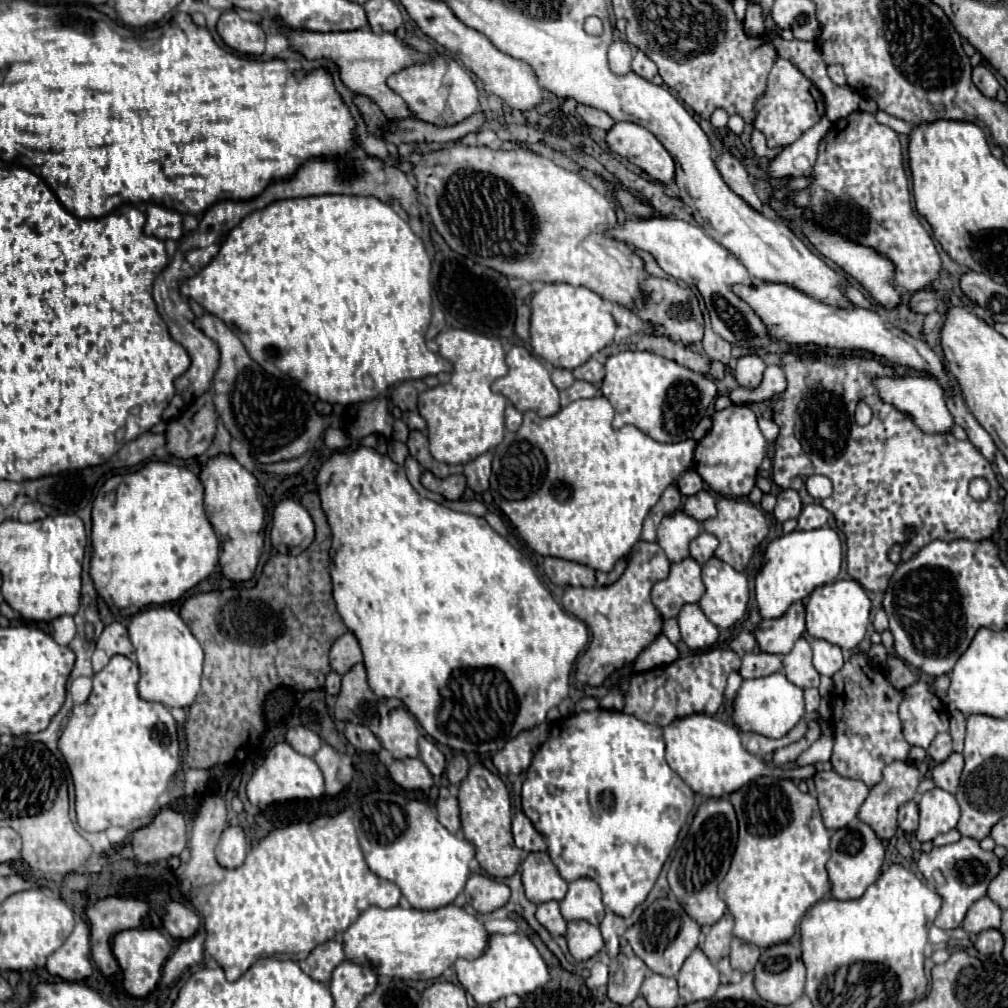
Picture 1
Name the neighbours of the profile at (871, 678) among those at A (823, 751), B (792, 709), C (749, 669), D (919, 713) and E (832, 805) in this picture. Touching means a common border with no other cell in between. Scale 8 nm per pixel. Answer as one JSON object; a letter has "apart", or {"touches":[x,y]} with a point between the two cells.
{"A":{"touches":[832,747]},"B":"apart","C":"apart","D":{"touches":[900,719]},"E":{"touches":[851,777]}}

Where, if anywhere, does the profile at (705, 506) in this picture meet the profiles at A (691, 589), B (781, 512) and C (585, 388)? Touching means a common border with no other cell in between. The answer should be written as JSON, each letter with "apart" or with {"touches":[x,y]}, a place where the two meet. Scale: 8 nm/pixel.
{"A":"apart","B":"apart","C":"apart"}

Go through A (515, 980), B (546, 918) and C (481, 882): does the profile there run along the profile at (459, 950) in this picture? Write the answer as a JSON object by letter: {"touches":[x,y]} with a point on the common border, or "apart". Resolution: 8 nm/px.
{"A":{"touches":[472,959]},"B":"apart","C":{"touches":[471,910]}}

